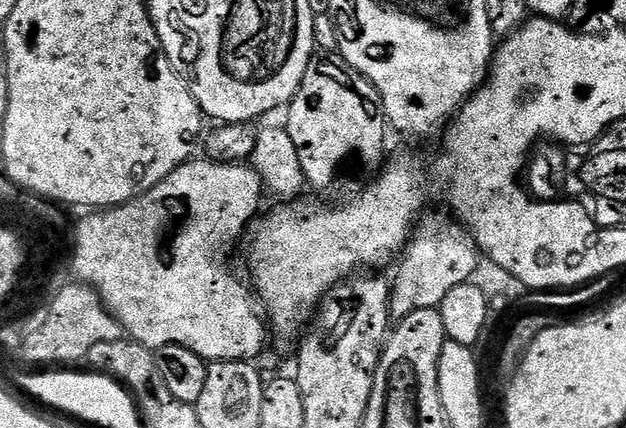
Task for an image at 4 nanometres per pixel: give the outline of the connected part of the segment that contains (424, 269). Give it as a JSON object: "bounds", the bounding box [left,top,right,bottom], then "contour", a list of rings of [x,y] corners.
{"bounds":[392,218,482,319],"contour":[[[426,218],[419,223],[406,247],[408,258],[399,259],[400,271],[396,274],[396,282],[394,278],[392,291],[392,313],[397,319],[410,316],[410,312],[437,309],[458,284],[473,281],[472,273],[480,266],[482,251],[463,225],[452,223],[448,218]]]}

